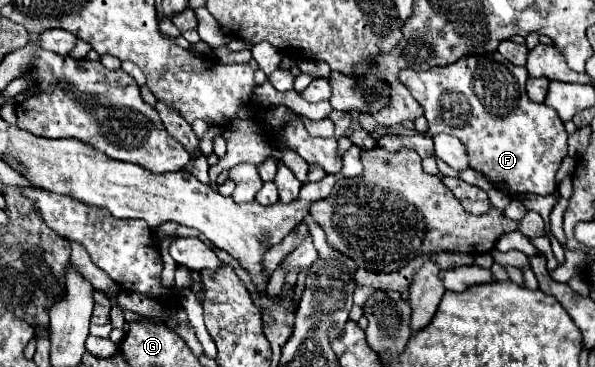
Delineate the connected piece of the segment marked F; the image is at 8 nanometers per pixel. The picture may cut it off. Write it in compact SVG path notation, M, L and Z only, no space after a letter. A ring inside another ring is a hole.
M500 52L466 56L456 64L428 72L402 70L400 80L422 104L428 132L456 136L468 152L470 168L484 174L506 196L556 192L556 172L568 154L566 130L554 108L528 100L524 66L508 62Z

